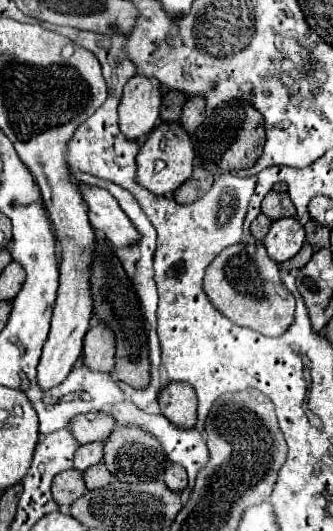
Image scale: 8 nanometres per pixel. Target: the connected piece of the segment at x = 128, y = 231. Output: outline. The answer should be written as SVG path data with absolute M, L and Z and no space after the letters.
M81 185L79 189L89 205L91 225L97 231L101 231L107 237L107 241L121 249L131 247L141 239L141 233L135 229L135 225L129 221L129 217L123 213L123 209L109 191L87 185Z

